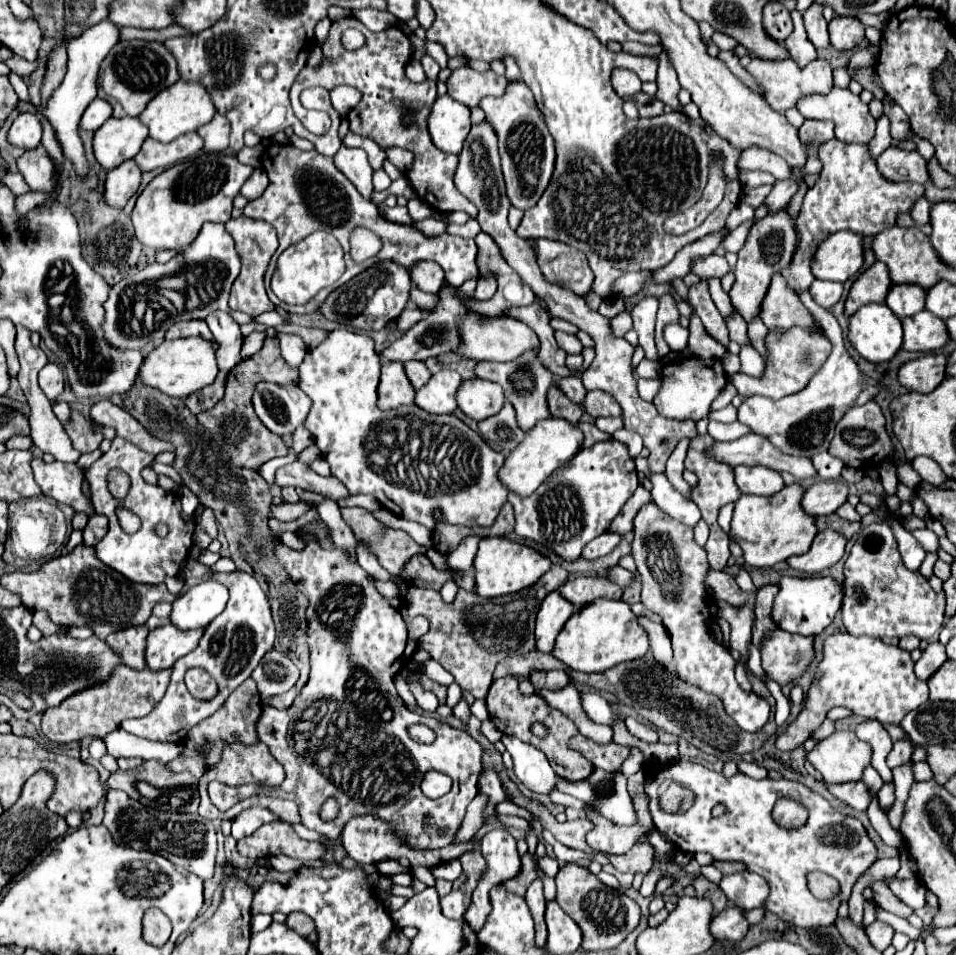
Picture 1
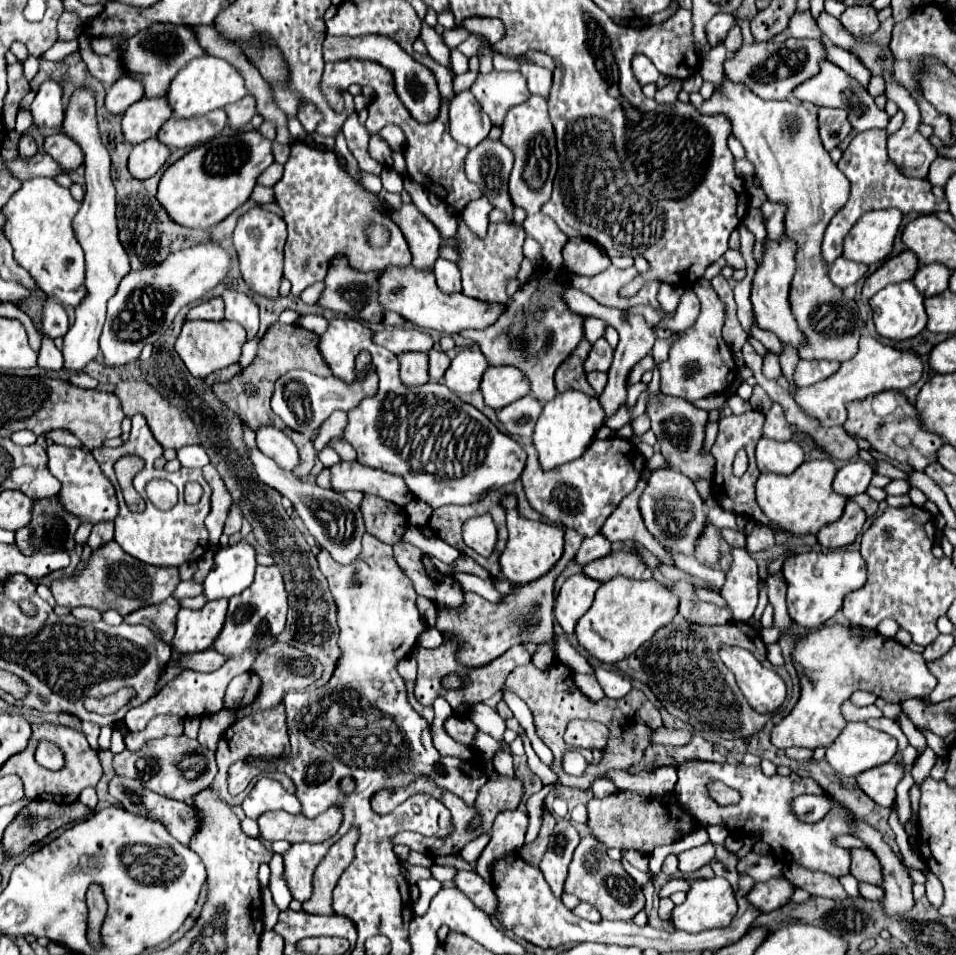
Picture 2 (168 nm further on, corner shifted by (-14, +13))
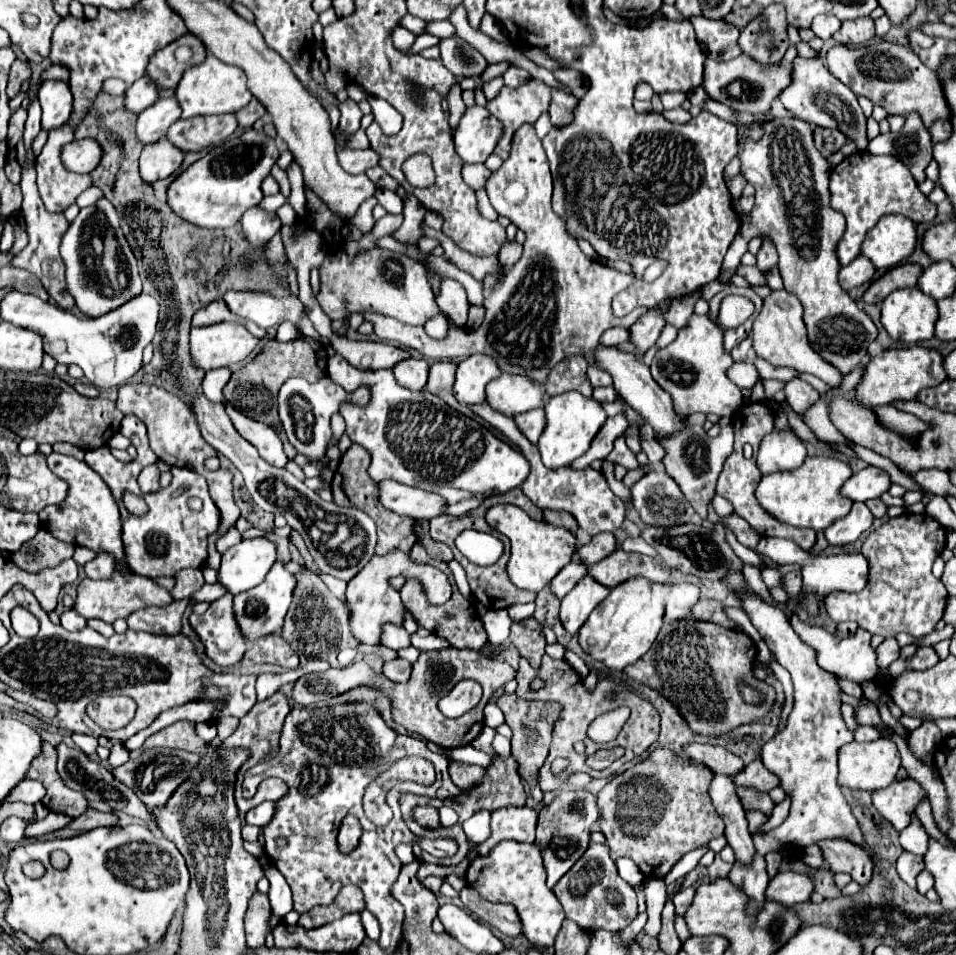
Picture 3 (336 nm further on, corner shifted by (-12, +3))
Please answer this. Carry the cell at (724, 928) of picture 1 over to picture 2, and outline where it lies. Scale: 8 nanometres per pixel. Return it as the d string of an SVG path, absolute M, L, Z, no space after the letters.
M778 878L776 882L754 884L752 890L746 894L746 900L750 906L766 914L784 906L792 896L792 892L794 892L794 886L786 878Z

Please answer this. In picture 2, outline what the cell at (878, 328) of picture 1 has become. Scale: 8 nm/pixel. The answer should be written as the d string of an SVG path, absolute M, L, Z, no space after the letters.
M912 282L886 286L870 300L870 306L878 334L894 342L910 340L926 328L924 298Z

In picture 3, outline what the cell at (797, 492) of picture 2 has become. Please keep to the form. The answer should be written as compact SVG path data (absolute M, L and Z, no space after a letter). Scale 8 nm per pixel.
M806 456L806 462L800 468L762 476L756 488L756 498L774 518L786 524L814 528L818 532L826 530L836 518L842 518L850 512L852 500L840 494L842 484L850 476L852 468L834 456Z

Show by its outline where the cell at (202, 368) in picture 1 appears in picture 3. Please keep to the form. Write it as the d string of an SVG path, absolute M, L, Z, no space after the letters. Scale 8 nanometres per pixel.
M236 320L192 328L190 332L192 358L202 370L238 364L254 352L258 342L260 340L246 330L244 322Z

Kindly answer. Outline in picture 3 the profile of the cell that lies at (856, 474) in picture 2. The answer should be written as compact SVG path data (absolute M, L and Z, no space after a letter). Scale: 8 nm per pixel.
M866 466L842 486L842 494L854 502L856 500L864 502L870 498L880 498L884 492L888 492L888 488L890 488L890 476L876 466Z

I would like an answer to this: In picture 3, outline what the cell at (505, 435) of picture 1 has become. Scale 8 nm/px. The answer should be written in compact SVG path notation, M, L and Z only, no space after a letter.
M538 408L538 410L530 410L526 414L518 414L514 416L518 428L522 430L522 434L526 434L526 438L532 442L532 444L538 444L538 438L546 426L546 418L544 418L544 410Z

